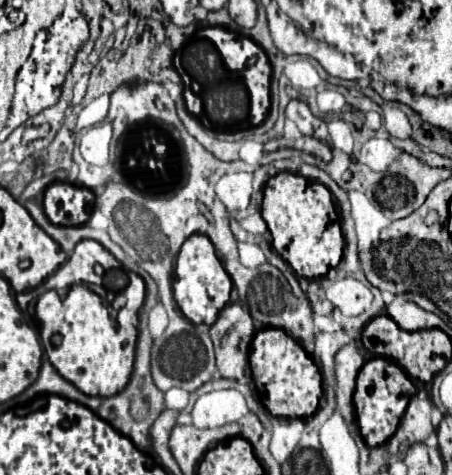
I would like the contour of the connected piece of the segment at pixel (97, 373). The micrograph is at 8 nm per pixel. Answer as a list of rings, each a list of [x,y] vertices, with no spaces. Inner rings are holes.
[[[84,239],[54,275],[36,289],[16,297],[22,307],[24,295],[34,305],[42,347],[54,369],[78,391],[90,397],[110,397],[120,393],[126,387],[134,365],[138,309],[144,301],[144,283],[140,285],[134,281],[134,275],[130,279],[130,273],[126,279],[124,271],[122,275],[120,271],[122,263],[112,253],[108,253],[98,241]],[[108,273],[116,279],[112,281]],[[118,295],[122,301],[120,309],[114,307]]]

